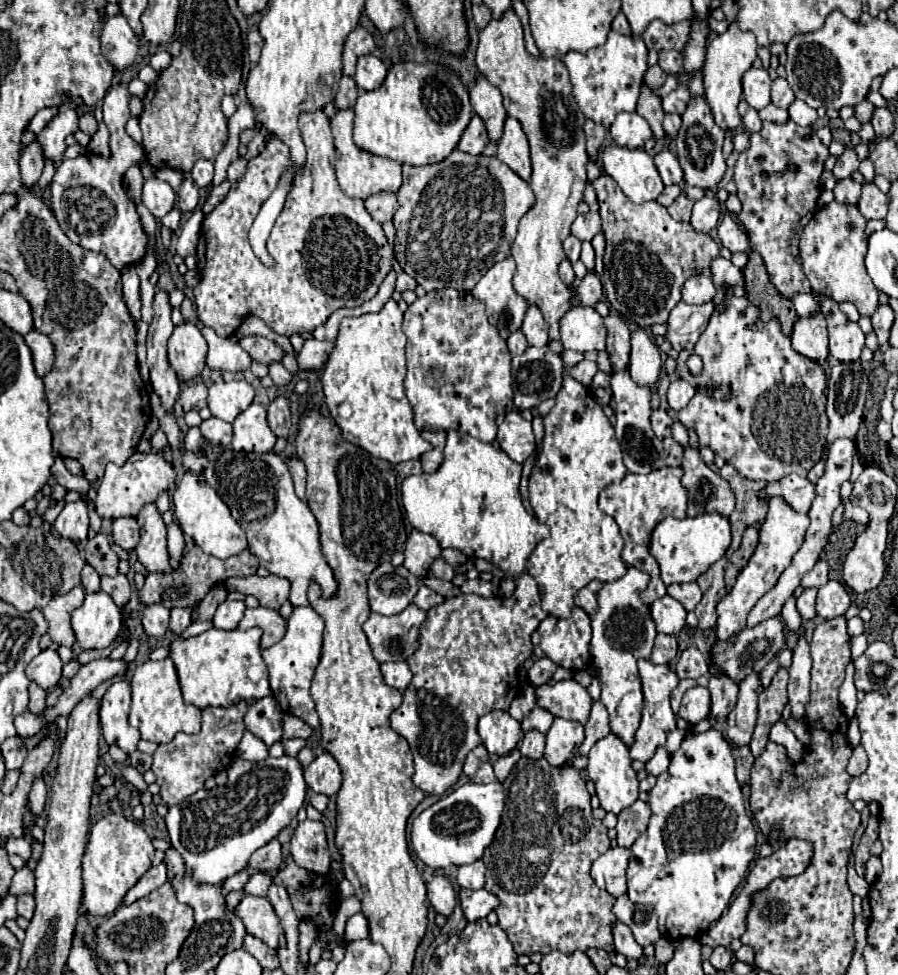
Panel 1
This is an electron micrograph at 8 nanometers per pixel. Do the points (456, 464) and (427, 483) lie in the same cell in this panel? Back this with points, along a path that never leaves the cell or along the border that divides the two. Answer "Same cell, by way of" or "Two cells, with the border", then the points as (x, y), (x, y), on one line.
Same cell, by way of (442, 478)

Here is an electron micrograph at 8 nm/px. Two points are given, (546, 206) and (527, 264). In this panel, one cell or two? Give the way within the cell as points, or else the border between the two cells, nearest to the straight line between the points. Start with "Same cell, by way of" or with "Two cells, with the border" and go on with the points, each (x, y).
Same cell, by way of (527, 261)

